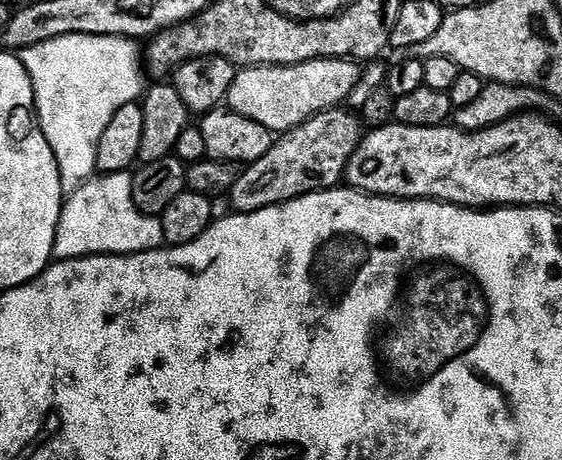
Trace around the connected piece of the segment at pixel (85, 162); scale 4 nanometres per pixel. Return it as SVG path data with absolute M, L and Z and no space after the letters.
M71 34L63 38L51 38L51 42L39 42L39 46L24 48L19 54L33 87L35 124L53 151L62 193L71 193L93 179L97 172L97 143L99 138L103 138L103 130L107 130L107 122L111 122L111 118L123 106L142 99L143 64L137 47L134 41L124 36Z

